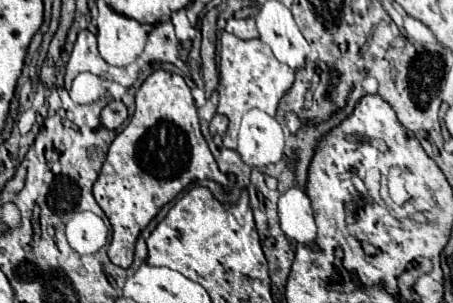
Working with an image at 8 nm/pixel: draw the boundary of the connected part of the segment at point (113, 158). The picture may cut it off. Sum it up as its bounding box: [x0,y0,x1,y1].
[94,70,236,268]

